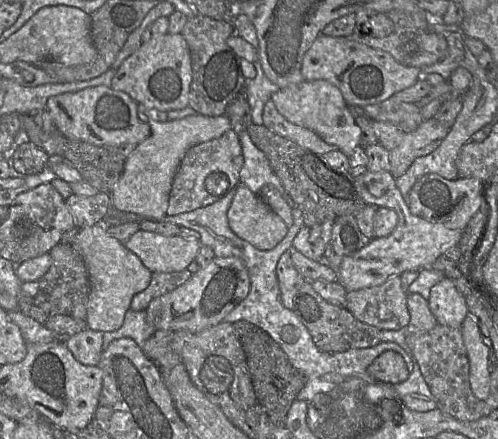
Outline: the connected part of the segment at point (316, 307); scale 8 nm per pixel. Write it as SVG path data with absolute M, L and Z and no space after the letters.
M305 281L299 288L293 311L305 325L315 346L321 352L342 353L350 349L374 347L380 343L380 329L359 321L347 308L335 306L324 300L313 289L311 282Z

